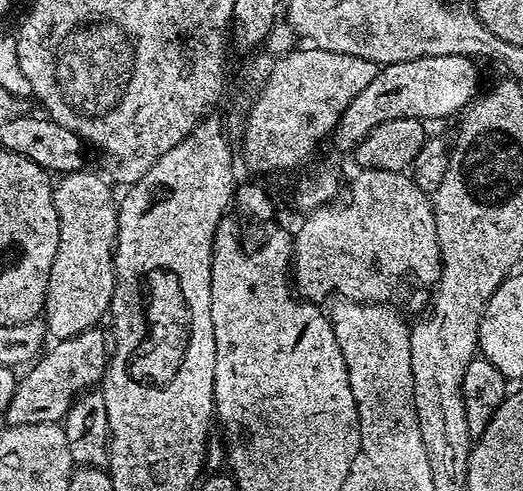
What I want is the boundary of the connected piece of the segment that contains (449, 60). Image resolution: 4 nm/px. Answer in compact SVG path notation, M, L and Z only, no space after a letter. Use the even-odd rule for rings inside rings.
M424 55L411 61L399 61L398 63L384 64L378 70L375 81L347 105L343 117L337 123L331 136L332 142L337 142L337 147L341 151L352 152L358 143L365 140L379 125L393 123L398 119L419 119L430 121L429 119L445 119L448 115L456 116L465 110L479 94L481 83L481 71L477 68L478 60L468 55L444 55L443 57L431 57Z

